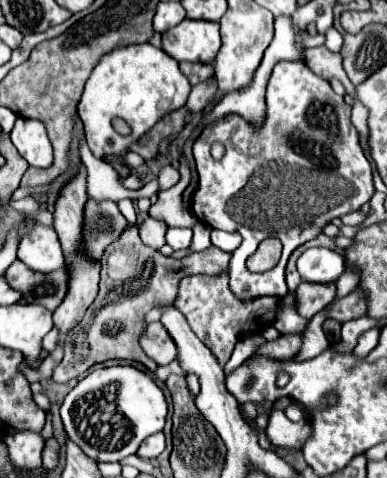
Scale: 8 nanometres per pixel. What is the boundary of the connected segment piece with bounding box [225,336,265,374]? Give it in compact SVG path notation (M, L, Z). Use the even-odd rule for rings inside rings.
M251 336L251 338L239 340L239 342L235 344L235 350L233 350L231 358L229 358L229 364L225 364L225 374L229 374L231 370L239 368L239 366L249 358L249 356L253 356L255 348L261 346L263 342L265 342L263 336Z

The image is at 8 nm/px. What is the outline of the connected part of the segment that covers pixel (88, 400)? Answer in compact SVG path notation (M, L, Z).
M133 366L97 368L63 400L61 418L67 436L95 462L119 462L137 452L139 444L165 426L167 402L151 376Z

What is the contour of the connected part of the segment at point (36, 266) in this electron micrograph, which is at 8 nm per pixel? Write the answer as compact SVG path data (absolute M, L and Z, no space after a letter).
M35 224L33 232L29 232L19 242L17 258L27 264L31 270L49 274L63 268L63 252L57 240L57 234L49 226Z

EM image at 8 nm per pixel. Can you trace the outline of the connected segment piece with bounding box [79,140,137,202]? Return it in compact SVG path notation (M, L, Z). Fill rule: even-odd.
M81 140L79 146L83 164L87 168L87 194L91 200L95 202L103 202L103 200L121 200L121 198L137 198L137 194L133 190L127 190L119 184L119 174L113 166L109 166L105 160L97 160L85 140Z

